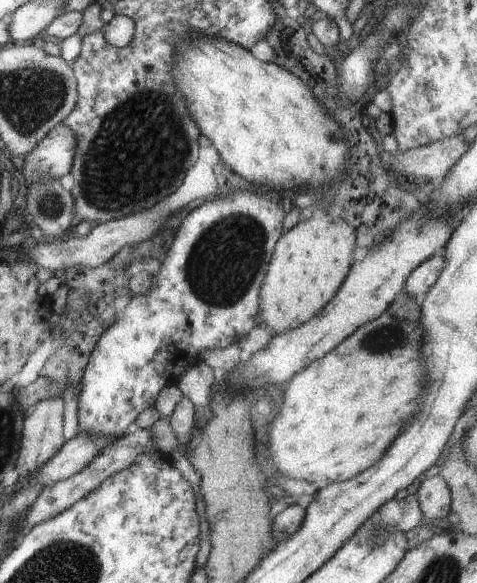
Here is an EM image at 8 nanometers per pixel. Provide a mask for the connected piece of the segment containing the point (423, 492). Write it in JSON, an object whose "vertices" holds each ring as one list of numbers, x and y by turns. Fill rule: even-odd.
{"vertices":[[440,475,424,480,416,497,426,520,444,522,451,515,449,486]]}

